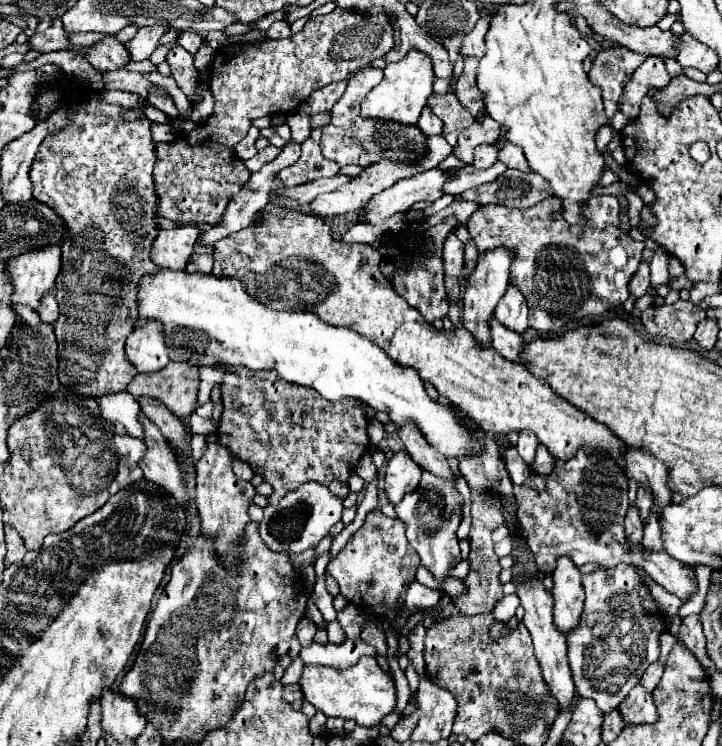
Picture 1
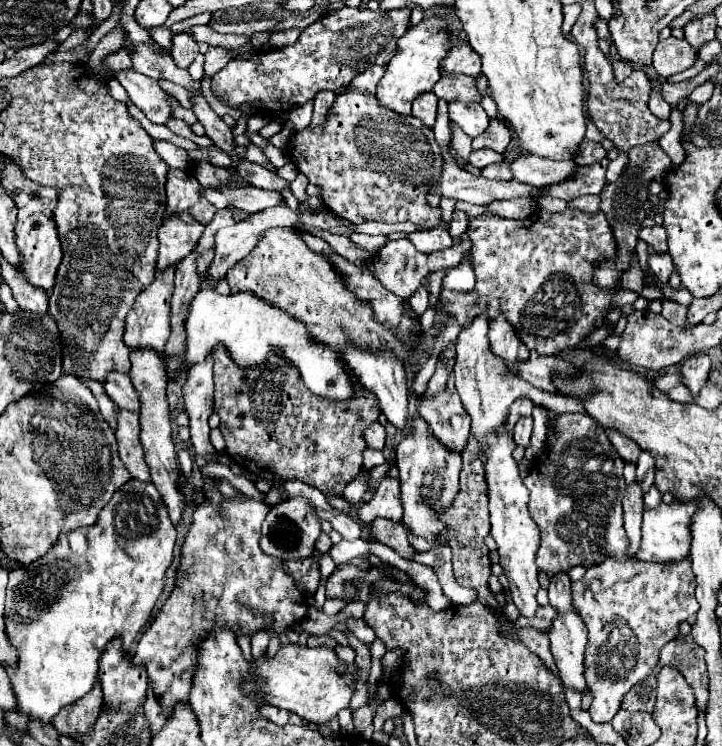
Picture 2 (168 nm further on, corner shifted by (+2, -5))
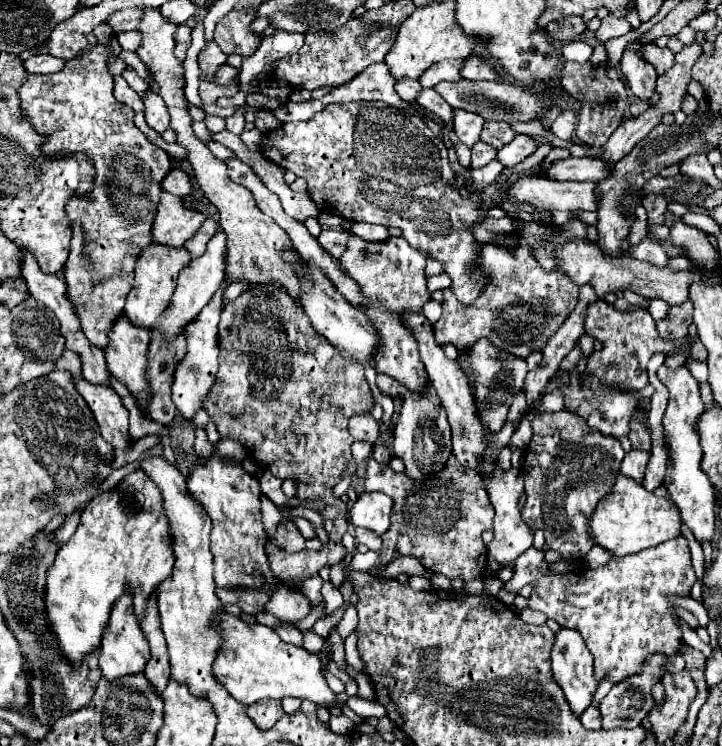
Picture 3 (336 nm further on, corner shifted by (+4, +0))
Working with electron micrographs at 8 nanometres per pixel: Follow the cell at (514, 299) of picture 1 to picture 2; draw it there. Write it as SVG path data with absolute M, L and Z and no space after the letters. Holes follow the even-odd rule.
M498 315L490 323L490 347L494 347L494 353L500 355L510 371L514 371L514 363L518 359L528 359L528 347L518 337L512 323L506 319L506 315Z

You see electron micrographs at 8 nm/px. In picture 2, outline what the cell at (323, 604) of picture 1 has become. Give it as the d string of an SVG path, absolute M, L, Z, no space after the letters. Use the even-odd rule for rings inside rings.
M323 553L319 561L319 567L321 573L320 582L323 583L326 581L327 577L333 572L336 564L329 553Z

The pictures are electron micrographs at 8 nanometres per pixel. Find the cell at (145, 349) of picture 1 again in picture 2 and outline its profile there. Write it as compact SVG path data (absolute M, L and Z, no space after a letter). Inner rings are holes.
M174 267L170 271L156 271L156 281L150 283L150 287L144 287L142 295L138 295L136 303L126 315L126 331L124 331L124 343L128 345L130 353L136 353L142 347L154 349L160 359L166 359L164 347L170 337L170 297L174 291Z

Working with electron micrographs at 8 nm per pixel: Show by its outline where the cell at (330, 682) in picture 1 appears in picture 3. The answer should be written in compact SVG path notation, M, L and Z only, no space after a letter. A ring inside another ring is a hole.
M220 610L214 620L214 628L220 630L222 646L212 664L212 674L240 704L250 706L264 698L282 700L286 696L296 696L302 700L308 698L318 706L336 702L336 694L328 688L320 672L318 654L308 654L300 646L286 644L272 628L248 624L226 610Z

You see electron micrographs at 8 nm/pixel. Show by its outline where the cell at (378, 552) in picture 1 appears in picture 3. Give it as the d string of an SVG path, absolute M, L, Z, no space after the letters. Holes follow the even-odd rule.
M324 582L324 586L322 586L322 596L324 596L324 600L326 600L326 616L328 614L332 614L336 608L340 608L342 604L342 596L340 596L340 592L330 584L330 582Z

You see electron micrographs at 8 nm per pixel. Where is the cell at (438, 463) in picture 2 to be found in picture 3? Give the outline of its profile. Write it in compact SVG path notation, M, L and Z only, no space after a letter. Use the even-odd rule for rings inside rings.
M378 374L376 384L390 398L402 400L400 416L394 430L394 454L406 464L406 474L410 478L426 478L430 472L442 470L444 462L452 454L452 446L450 446L450 430L448 430L444 406L440 404L434 386L426 386L420 394L412 394L412 390L408 390L398 380L384 374Z

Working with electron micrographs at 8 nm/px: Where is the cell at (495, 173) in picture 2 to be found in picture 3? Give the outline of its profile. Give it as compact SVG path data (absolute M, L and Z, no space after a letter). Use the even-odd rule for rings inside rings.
M518 134L508 146L504 146L498 152L498 160L506 166L506 168L514 168L516 164L520 164L524 158L528 158L534 150L538 148L536 140L532 136L526 134Z

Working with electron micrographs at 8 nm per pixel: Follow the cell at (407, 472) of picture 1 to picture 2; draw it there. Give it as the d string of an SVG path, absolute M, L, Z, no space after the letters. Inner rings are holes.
M386 475L382 483L376 487L374 497L358 509L358 517L364 523L372 523L376 517L386 517L392 521L402 519L402 503L400 503L400 483L396 477Z

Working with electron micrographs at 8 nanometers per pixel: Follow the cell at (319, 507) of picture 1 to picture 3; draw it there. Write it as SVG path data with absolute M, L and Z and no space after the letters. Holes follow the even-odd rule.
M292 522L280 524L274 534L274 540L276 540L276 546L284 552L300 552L304 550L304 544L306 544L306 538L298 532L298 528Z

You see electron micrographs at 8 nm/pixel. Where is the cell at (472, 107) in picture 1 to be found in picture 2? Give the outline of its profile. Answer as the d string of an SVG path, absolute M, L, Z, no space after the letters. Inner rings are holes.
M452 101L450 103L450 119L462 127L462 131L470 137L480 135L488 127L488 113L480 103L462 103Z

